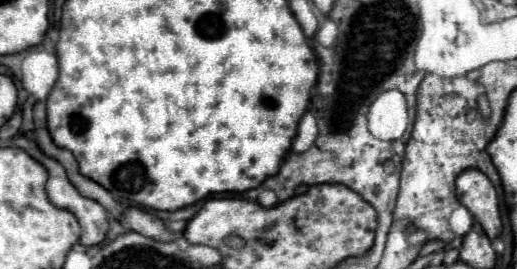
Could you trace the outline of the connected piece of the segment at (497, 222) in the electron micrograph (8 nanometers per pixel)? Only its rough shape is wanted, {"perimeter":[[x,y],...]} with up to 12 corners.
{"perimeter":[[479,169],[457,177],[457,197],[493,241],[501,235],[497,191]]}

